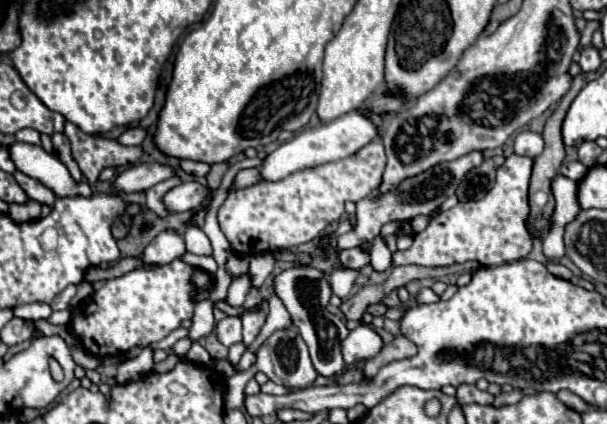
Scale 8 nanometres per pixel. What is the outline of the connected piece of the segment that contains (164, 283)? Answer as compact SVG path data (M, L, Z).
M174 260L162 268L144 266L122 278L106 280L84 308L72 310L72 330L84 348L96 358L126 354L134 346L146 348L148 344L166 338L182 320L192 318L194 288L190 286L190 276L192 266Z

